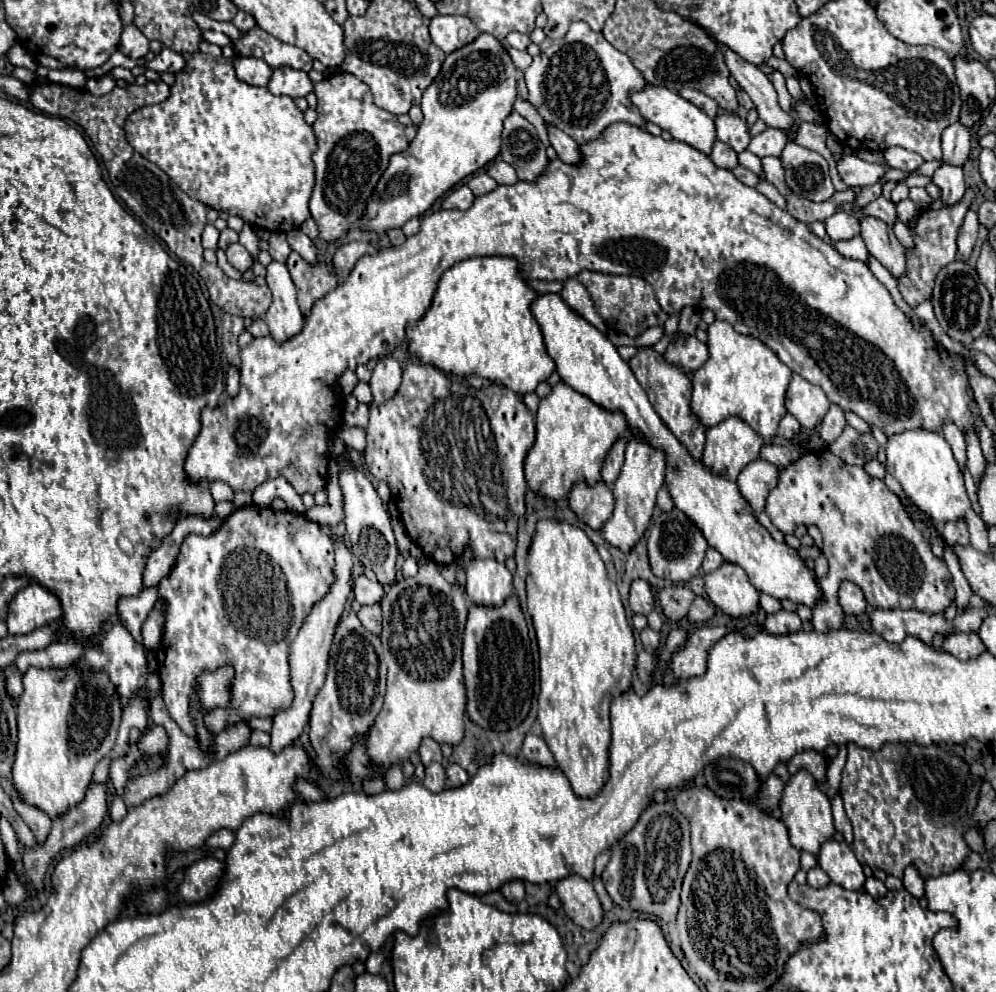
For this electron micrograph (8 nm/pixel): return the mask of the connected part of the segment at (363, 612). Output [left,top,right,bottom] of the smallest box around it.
[358,606,382,636]

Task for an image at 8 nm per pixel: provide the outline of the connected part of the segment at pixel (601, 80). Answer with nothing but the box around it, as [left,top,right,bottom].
[524,22,646,146]

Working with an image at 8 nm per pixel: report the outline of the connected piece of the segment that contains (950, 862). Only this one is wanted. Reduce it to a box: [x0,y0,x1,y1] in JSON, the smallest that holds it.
[840,744,980,878]

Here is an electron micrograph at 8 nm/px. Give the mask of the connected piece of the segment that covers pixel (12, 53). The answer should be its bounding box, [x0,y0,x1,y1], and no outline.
[8,44,36,70]

